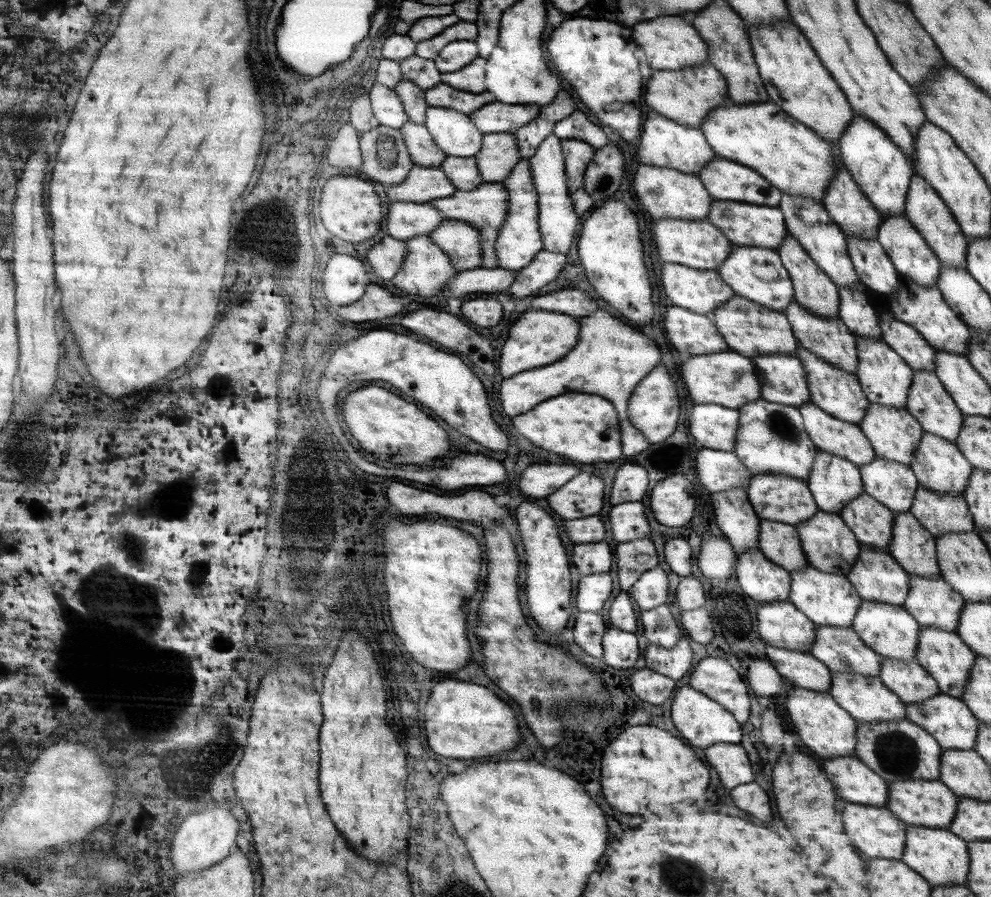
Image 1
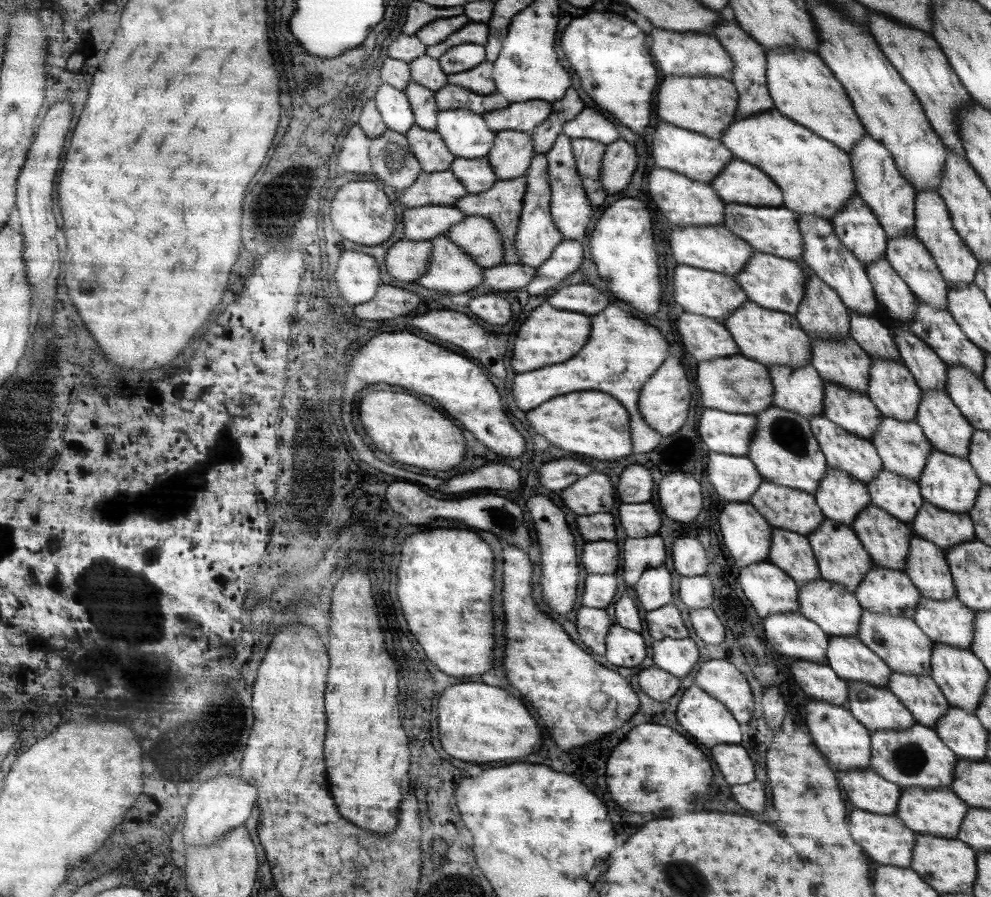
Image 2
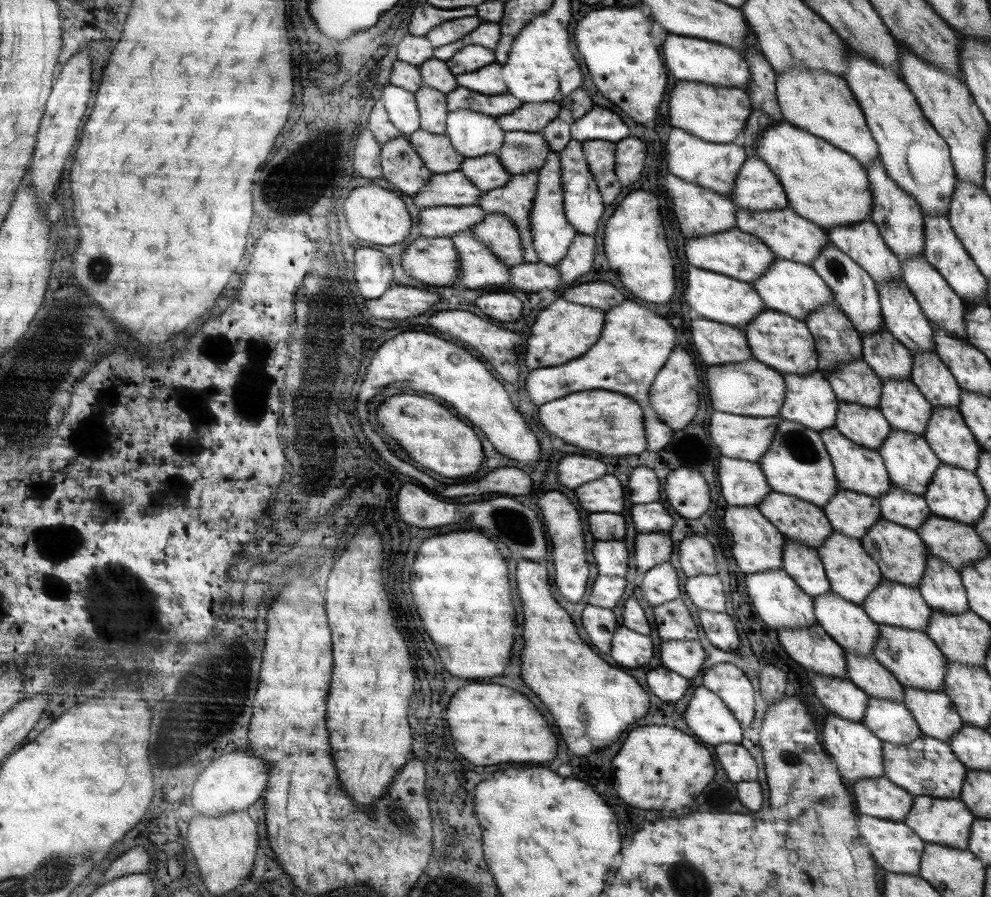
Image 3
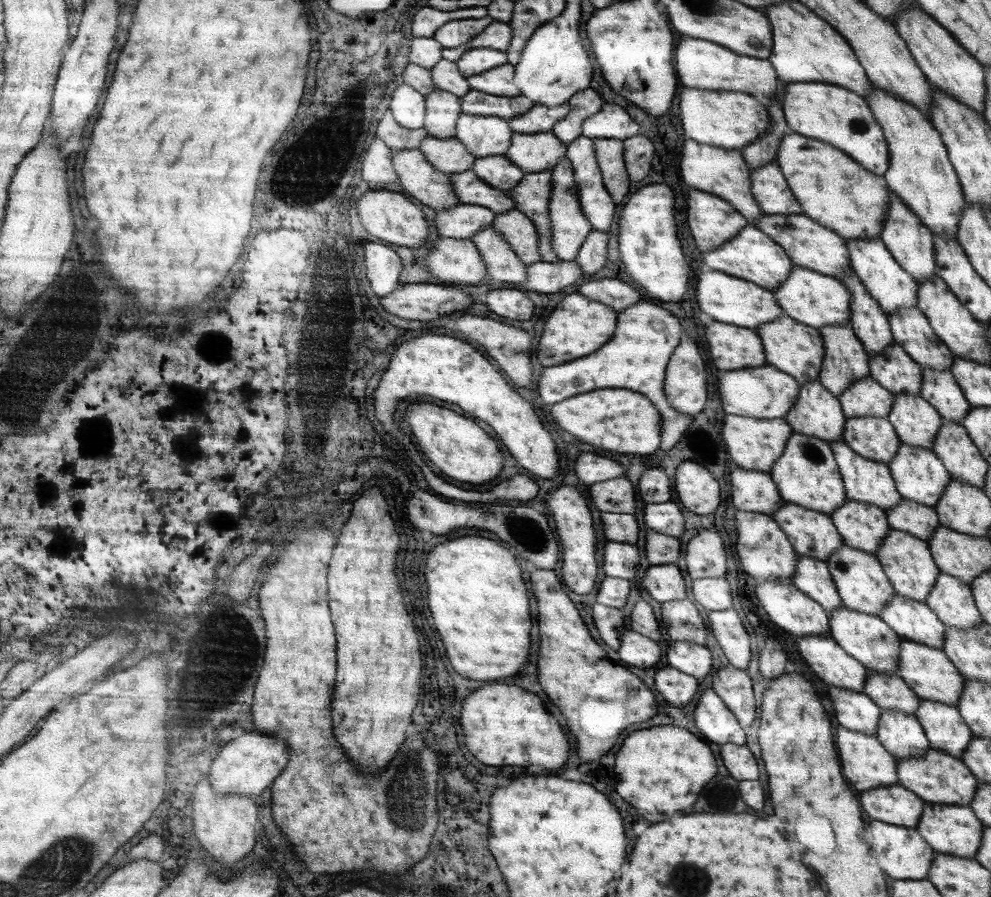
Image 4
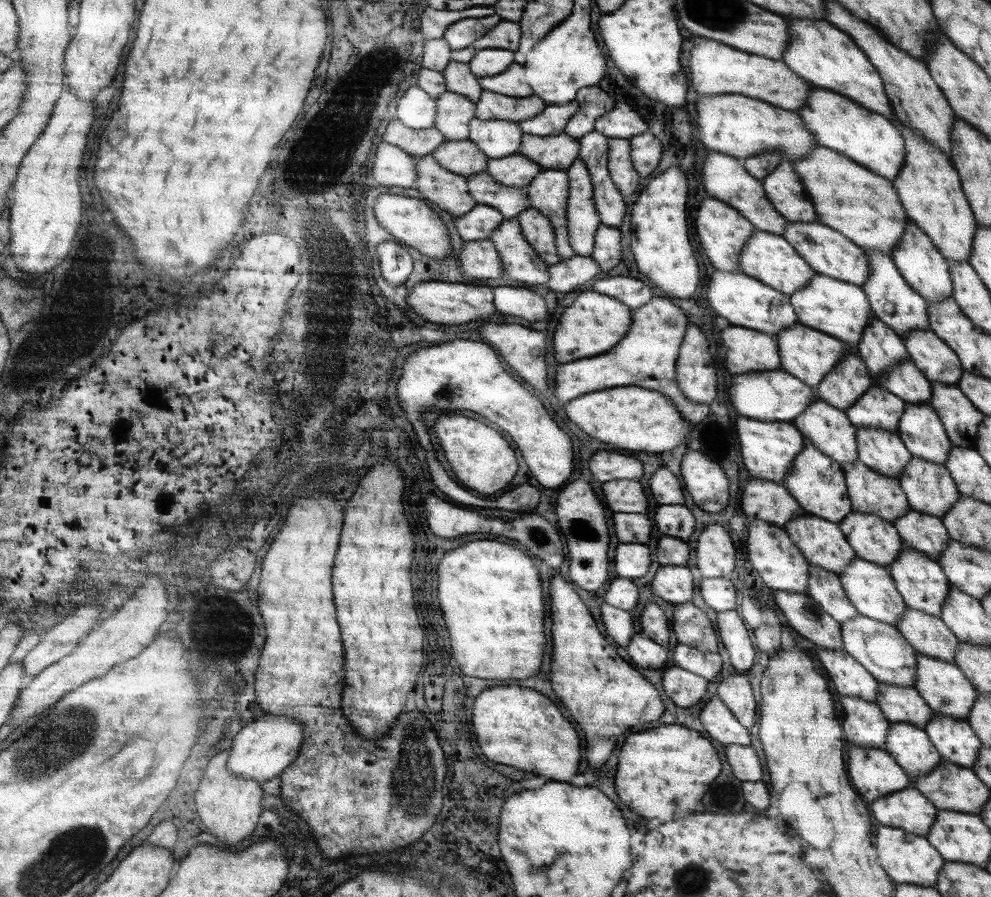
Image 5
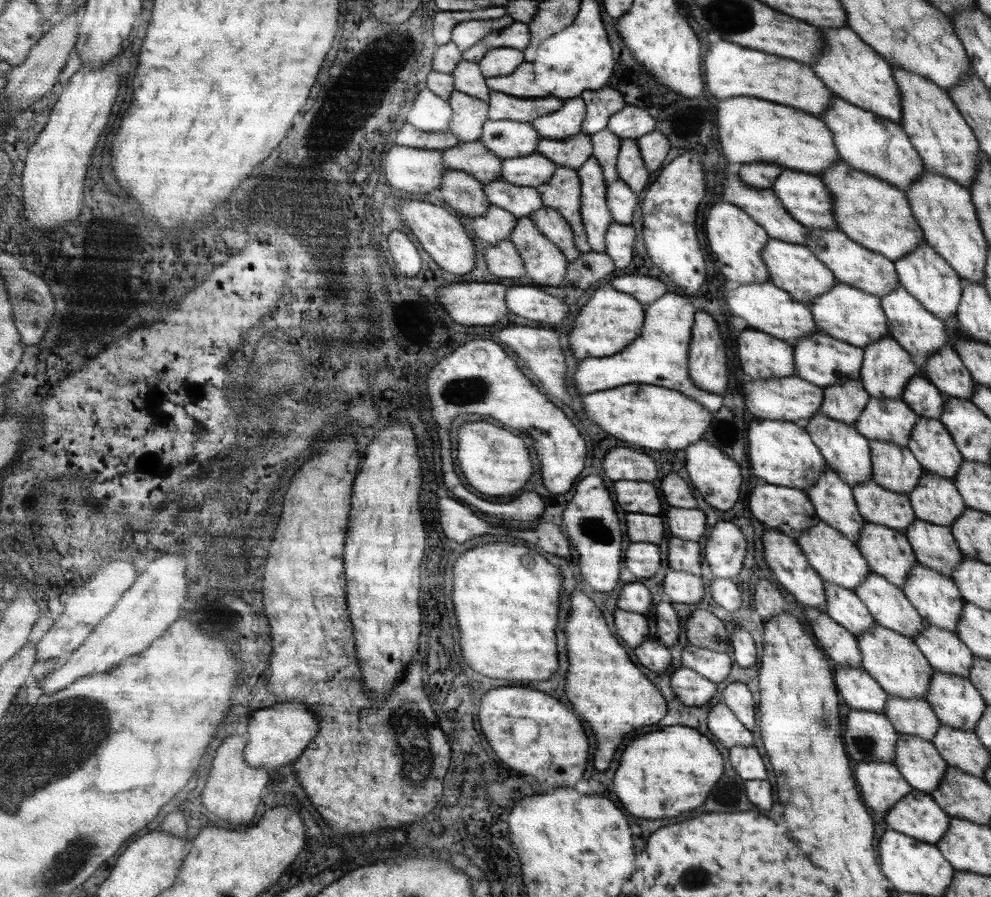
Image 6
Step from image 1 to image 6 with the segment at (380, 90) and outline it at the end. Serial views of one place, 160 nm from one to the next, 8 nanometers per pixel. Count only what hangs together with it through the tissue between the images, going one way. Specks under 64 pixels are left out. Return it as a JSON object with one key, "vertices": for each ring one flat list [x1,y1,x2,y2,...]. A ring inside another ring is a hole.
{"vertices":[[421,90,407,114,407,122,421,132,443,132,448,130,452,108,446,100,431,90]]}

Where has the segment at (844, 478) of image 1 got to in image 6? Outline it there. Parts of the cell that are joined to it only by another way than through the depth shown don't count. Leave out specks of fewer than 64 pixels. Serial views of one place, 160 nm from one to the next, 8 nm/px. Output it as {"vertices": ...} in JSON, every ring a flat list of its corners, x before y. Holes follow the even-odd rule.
{"vertices":[[865,522,856,547,868,561,872,572,883,576,889,584,900,589,904,587,908,573,917,563,911,542,904,533,880,524]]}

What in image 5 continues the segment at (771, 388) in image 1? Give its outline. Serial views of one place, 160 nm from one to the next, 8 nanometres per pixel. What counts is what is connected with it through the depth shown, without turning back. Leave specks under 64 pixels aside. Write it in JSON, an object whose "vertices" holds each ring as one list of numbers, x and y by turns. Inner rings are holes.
{"vertices":[[813,398,813,403,790,423,805,436,808,442,820,449,825,456,829,456,829,459,837,462,839,466,843,467,857,461,856,428,848,420,845,412,833,408,820,399]]}

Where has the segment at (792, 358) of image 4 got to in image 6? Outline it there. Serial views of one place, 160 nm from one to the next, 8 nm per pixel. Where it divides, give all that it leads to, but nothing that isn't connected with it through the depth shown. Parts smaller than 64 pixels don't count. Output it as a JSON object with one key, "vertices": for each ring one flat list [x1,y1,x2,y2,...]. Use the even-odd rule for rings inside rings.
{"vertices":[[815,332,797,340,793,348,795,376,809,381,809,384,824,389,832,384,841,384,846,380,860,378,864,349,857,348,856,345,847,344,845,341,827,336,823,332]]}

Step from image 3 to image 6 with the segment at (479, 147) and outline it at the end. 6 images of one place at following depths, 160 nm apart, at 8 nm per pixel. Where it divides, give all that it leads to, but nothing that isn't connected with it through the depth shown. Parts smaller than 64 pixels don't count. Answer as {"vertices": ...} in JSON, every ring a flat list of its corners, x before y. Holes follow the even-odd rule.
{"vertices":[[488,120,483,124,480,141,489,152,505,159,529,156,537,152,538,132,531,124,514,120]]}

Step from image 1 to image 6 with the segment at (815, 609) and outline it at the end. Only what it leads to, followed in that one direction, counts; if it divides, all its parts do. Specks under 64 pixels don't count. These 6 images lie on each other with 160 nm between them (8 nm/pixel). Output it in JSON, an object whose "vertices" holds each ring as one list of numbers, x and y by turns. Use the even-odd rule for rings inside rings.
{"vertices":[[875,623,868,630,860,632,856,640,862,654,862,668,874,677,881,689,891,696,925,700,933,670,915,641]]}

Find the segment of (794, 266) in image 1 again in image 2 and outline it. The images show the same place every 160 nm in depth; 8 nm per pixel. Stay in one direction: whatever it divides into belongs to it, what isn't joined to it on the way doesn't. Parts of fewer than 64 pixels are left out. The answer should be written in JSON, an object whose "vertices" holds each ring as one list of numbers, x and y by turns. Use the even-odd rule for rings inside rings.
{"vertices":[[797,260,804,272,806,286,804,300,795,314,800,327,812,340,836,340,850,334,850,314,844,303,815,273]]}

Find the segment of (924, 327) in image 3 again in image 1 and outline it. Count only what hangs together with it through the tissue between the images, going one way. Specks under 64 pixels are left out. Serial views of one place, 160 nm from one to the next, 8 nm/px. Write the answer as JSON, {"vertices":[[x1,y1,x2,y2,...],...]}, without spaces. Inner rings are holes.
{"vertices":[[847,238,848,255,867,293,883,294,885,300,898,292,901,276,875,238]]}

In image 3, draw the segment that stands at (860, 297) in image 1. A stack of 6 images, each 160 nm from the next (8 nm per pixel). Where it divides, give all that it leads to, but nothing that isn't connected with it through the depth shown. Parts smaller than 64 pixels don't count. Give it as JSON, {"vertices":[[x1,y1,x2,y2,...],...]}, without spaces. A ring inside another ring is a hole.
{"vertices":[[887,329,862,334,863,360,883,380,908,380,914,366,912,353]]}

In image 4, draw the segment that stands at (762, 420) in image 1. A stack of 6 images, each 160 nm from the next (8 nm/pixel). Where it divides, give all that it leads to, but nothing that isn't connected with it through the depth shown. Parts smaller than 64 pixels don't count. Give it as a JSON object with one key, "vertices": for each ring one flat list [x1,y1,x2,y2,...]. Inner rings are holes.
{"vertices":[[793,433,779,459,773,463,769,474,776,483,784,502,800,505,801,508,830,515,836,508,844,506,847,494,844,492,843,477,836,465,831,445,815,436]]}

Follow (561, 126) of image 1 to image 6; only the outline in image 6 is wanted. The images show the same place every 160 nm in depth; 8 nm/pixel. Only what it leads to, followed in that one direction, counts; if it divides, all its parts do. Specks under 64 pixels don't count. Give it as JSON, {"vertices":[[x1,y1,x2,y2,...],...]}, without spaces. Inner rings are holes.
{"vertices":[[625,105,609,117,607,127,621,139,637,139,655,128,655,120,645,110]]}

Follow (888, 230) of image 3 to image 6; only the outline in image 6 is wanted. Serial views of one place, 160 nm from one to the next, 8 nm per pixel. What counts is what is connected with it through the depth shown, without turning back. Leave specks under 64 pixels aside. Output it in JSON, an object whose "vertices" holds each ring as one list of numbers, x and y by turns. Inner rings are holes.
{"vertices":[[922,242,916,250,894,262,900,286,911,293,928,309,933,316,942,321,949,320,958,310,964,281,961,276,927,243]]}

